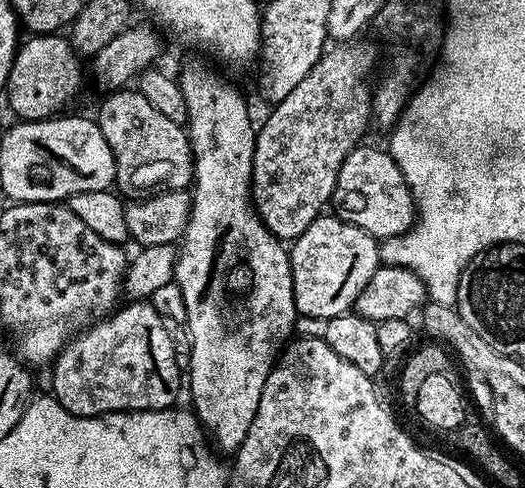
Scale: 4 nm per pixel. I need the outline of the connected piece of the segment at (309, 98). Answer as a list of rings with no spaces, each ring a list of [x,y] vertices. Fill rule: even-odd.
[[[338,42],[327,47],[307,77],[283,101],[269,109],[270,117],[257,129],[250,183],[252,203],[264,226],[280,241],[297,240],[317,216],[327,211],[334,198],[336,178],[340,166],[344,166],[344,158],[363,143],[362,135],[366,127],[371,127],[374,56],[368,45],[358,43]]]

